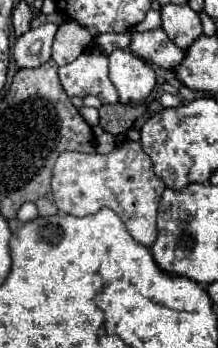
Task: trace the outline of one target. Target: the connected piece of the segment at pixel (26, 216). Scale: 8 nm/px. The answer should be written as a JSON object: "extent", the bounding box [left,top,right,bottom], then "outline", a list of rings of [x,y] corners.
{"extent":[19,202,39,222],"outline":[[[25,202],[23,206],[21,206],[21,210],[19,210],[19,220],[21,222],[29,222],[29,220],[33,220],[33,218],[37,218],[39,216],[39,212],[37,212],[37,206],[33,204],[33,202]]]}

